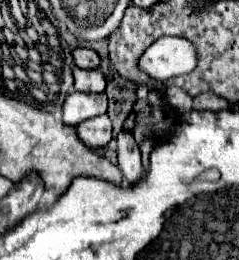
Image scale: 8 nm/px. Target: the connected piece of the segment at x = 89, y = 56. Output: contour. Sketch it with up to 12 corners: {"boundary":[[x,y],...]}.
{"boundary":[[86,47],[74,49],[74,63],[80,69],[96,69],[100,57]]}

